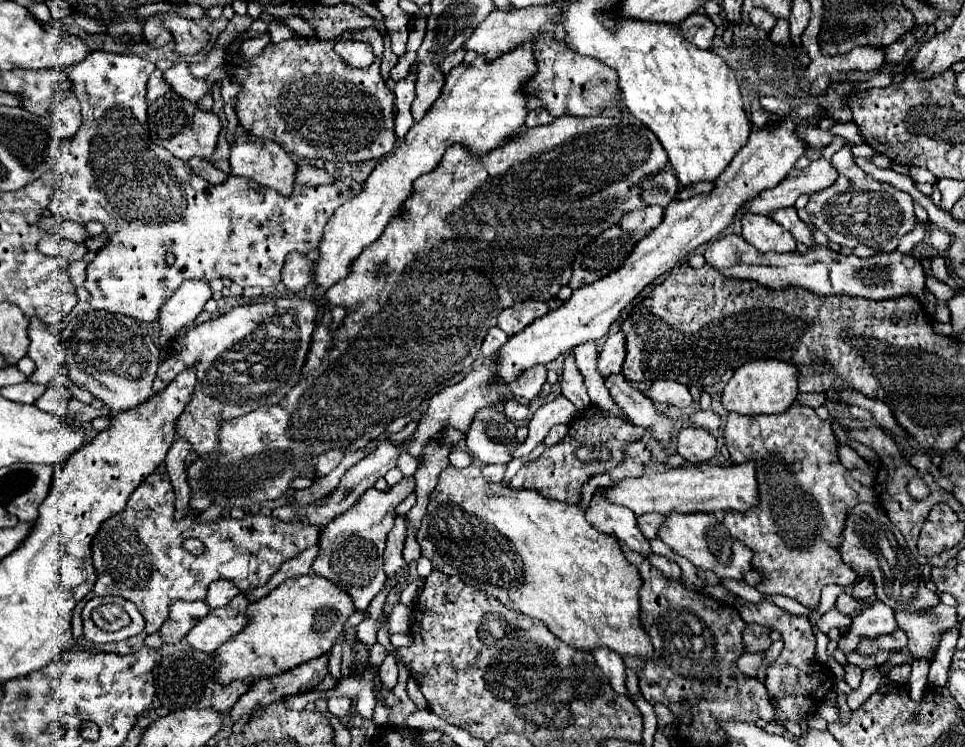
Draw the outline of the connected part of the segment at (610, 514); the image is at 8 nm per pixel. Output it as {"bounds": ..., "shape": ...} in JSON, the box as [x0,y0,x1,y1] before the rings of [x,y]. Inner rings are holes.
{"bounds":[587,488,653,558],"shape":[[[601,488],[593,494],[593,500],[587,508],[587,522],[593,528],[597,528],[599,532],[617,536],[625,546],[649,558],[653,554],[649,540],[639,532],[639,526],[635,524],[635,520],[637,518],[629,508],[607,502],[601,496]]]}

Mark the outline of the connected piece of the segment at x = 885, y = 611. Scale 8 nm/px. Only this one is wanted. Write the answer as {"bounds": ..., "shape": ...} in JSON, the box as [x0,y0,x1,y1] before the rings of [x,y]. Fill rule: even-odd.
{"bounds":[839,600,897,654],"shape":[[[875,600],[869,606],[865,606],[859,614],[853,616],[849,634],[839,640],[839,650],[845,654],[853,652],[859,644],[859,636],[873,638],[873,636],[895,632],[895,628],[897,628],[897,622],[895,622],[893,610],[887,608],[885,604],[879,604],[879,600]]]}

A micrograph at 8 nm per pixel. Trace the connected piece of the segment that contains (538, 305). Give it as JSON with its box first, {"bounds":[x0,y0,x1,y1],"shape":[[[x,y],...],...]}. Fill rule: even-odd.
{"bounds":[499,300,547,336],"shape":[[[525,300],[525,302],[519,302],[517,306],[513,308],[507,308],[499,314],[499,328],[507,334],[507,336],[513,336],[513,334],[519,334],[525,326],[529,326],[535,318],[547,314],[547,304],[545,302],[537,302],[537,300]]]}

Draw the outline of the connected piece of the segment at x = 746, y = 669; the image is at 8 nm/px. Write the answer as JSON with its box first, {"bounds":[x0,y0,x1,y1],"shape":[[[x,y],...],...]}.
{"bounds":[737,652,765,676],"shape":[[[755,652],[755,654],[743,654],[737,664],[739,664],[739,670],[747,676],[757,676],[759,668],[763,666],[763,660],[765,660],[765,652]]]}

